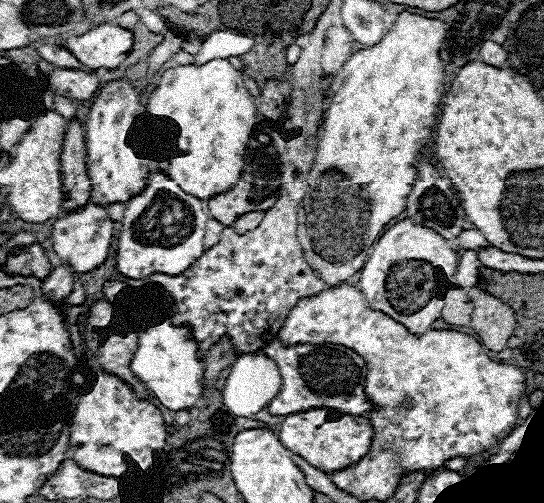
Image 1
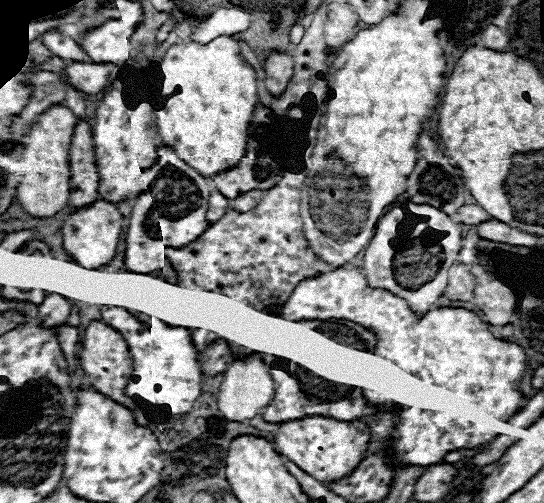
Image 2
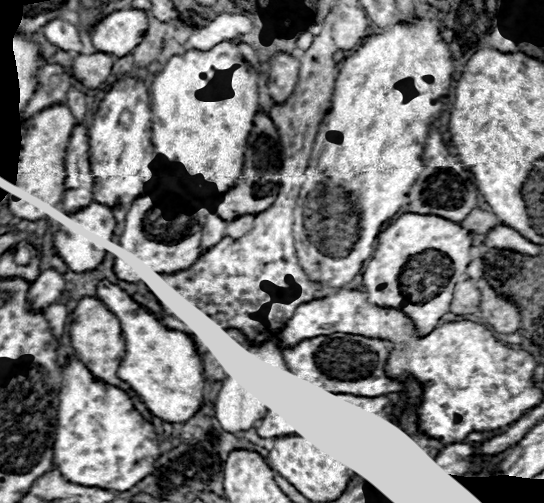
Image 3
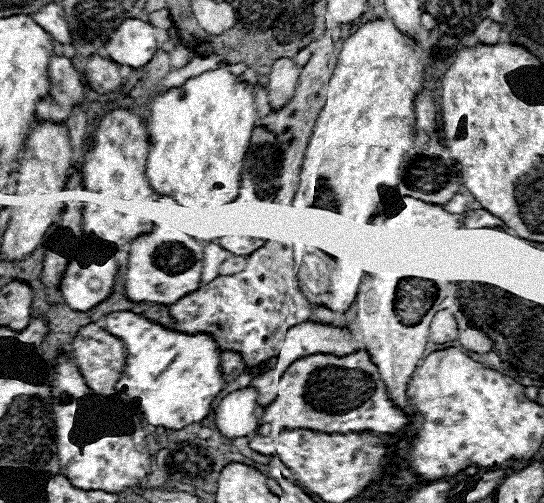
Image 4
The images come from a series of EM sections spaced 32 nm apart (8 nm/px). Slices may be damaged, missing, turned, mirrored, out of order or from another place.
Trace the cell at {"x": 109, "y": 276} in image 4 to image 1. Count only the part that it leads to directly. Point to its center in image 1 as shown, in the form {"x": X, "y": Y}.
{"x": 82, "y": 239}

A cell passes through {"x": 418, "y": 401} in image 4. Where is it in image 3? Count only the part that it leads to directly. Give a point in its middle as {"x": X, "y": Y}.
{"x": 475, "y": 384}

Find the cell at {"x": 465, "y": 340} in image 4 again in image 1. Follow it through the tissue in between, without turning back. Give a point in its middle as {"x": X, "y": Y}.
{"x": 492, "y": 320}

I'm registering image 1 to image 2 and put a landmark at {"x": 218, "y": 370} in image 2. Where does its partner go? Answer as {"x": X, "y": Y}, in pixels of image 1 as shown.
{"x": 224, "y": 365}

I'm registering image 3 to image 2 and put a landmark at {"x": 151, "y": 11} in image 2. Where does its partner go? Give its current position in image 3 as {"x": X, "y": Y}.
{"x": 152, "y": 19}

